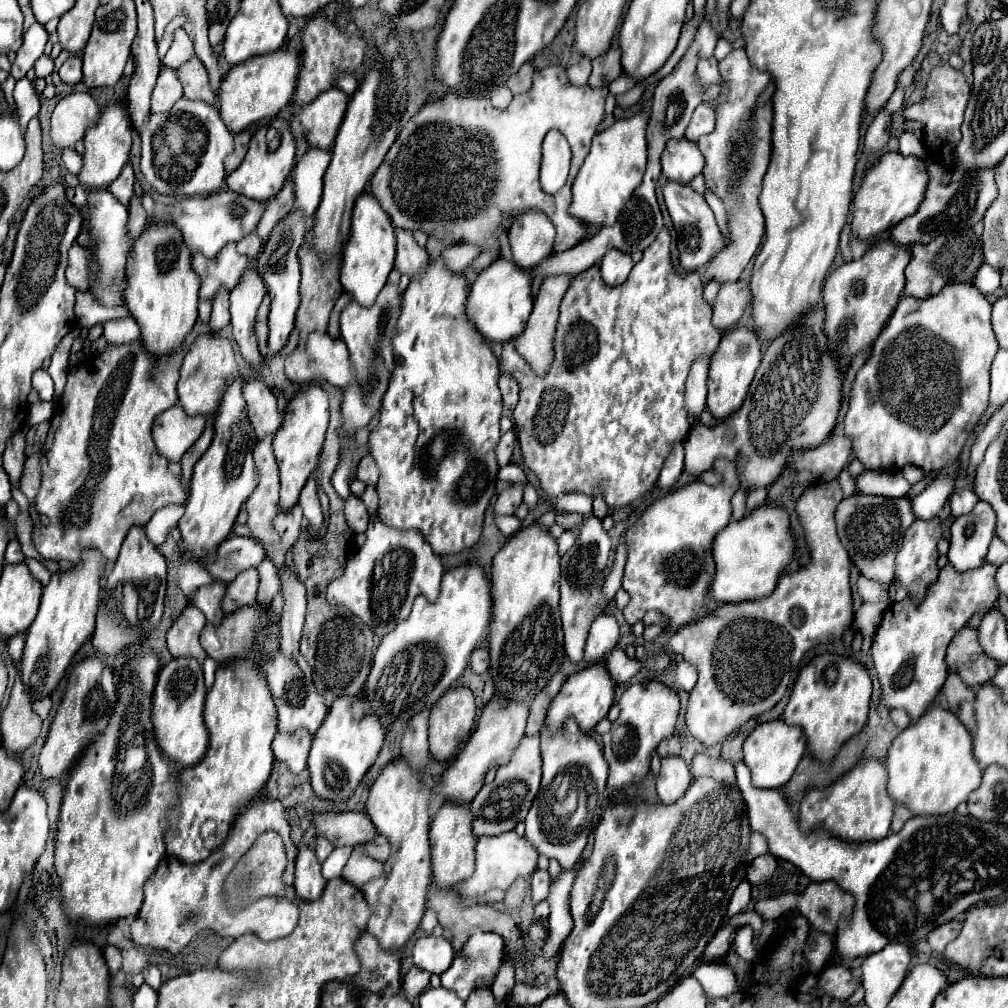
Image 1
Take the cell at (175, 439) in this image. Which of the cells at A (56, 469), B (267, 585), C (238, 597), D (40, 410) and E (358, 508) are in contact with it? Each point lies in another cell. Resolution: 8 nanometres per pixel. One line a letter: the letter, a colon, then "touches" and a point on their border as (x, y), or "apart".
A: touches (152, 437)
B: apart
C: apart
D: apart
E: apart

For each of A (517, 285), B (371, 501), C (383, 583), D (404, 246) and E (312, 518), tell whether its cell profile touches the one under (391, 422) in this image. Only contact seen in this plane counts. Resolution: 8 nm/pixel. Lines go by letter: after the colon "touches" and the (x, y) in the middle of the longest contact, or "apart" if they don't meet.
A: touches (471, 320)
B: touches (378, 498)
C: touches (409, 529)
D: touches (422, 270)
E: apart

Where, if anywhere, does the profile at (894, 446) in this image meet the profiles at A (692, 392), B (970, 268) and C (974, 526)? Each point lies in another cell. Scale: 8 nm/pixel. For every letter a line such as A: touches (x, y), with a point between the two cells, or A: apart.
A: apart
B: touches (944, 287)
C: apart

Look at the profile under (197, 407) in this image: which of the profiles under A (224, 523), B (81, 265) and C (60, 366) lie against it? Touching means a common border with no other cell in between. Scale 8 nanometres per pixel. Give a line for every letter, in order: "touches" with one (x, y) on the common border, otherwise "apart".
A: touches (223, 394)
B: apart
C: apart

